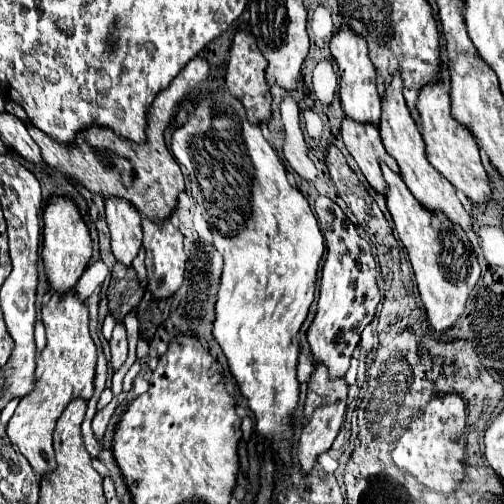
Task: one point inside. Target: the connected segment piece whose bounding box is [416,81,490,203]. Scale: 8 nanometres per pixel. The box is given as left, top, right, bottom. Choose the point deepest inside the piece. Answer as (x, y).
(451, 148)

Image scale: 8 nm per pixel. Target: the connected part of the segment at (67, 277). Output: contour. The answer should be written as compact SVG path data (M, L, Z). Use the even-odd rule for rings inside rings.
M56 197L52 199L46 209L44 209L44 243L42 243L42 261L44 261L44 271L48 277L50 291L58 293L60 297L66 295L68 291L74 289L78 279L82 277L84 269L88 267L88 261L92 257L92 239L86 223L82 221L78 207L66 199L66 197Z

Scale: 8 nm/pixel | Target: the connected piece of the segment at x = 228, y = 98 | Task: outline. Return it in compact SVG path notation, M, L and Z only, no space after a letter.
M218 89L218 91L212 91L208 93L206 97L198 99L196 103L196 111L190 115L190 119L178 127L172 135L172 143L170 143L170 149L176 157L176 161L180 165L184 165L188 169L188 175L190 179L196 181L198 189L200 189L200 197L196 197L198 205L202 207L204 211L204 219L208 221L208 225L212 227L212 235L214 235L214 247L222 253L224 257L224 269L222 269L222 279L220 279L220 289L218 289L218 301L216 301L216 321L214 321L214 337L218 341L218 345L222 347L226 359L228 359L228 365L230 365L230 371L232 375L236 377L238 385L240 385L240 391L242 395L248 399L248 405L256 417L256 431L266 439L266 445L274 447L276 453L278 453L278 459L288 467L290 463L290 437L292 437L292 413L296 409L296 403L298 403L298 395L300 395L300 385L296 381L296 363L298 363L298 331L300 331L300 325L304 323L306 315L308 315L308 309L314 301L314 291L316 291L316 273L318 273L318 263L322 259L322 253L324 253L324 237L320 233L320 227L318 227L318 221L306 201L306 197L288 183L286 179L286 169L284 169L284 163L282 159L278 157L278 153L272 149L272 145L264 139L262 131L258 125L252 125L248 123L246 119L246 111L244 111L244 105L234 97L230 95L226 89Z

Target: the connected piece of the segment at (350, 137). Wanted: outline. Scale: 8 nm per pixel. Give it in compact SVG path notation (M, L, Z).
M344 117L340 133L342 133L346 149L358 163L366 181L372 185L372 189L376 189L378 193L384 193L386 181L380 171L380 161L384 161L392 171L398 171L398 165L384 149L378 127L366 125L366 123L356 123L356 121L350 121L348 117Z

